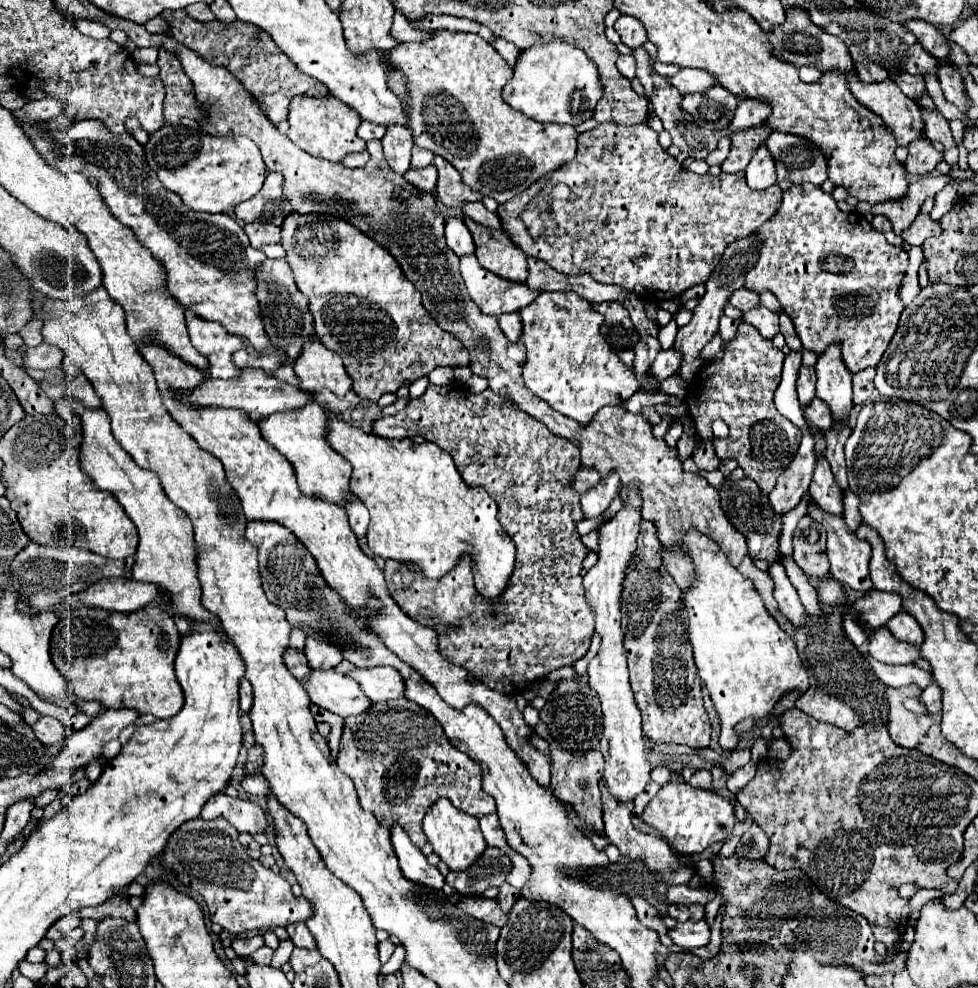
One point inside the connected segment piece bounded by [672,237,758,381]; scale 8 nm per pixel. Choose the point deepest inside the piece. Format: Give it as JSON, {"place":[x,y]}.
{"place":[739,258]}

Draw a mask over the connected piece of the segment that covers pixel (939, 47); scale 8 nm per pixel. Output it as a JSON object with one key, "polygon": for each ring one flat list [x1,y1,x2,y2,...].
{"polygon":[[920,19,906,21,904,27,918,37,918,41,922,43,922,47,926,47,926,51,930,55,934,55,938,59,950,57,950,41,940,33,938,27,930,25,926,21,920,21]]}

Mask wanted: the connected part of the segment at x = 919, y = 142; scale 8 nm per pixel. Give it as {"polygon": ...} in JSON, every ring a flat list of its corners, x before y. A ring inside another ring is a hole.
{"polygon":[[916,139,908,145,908,159,904,161,904,167,910,175,926,175,936,169,936,165,942,161,942,153,932,147,928,139]]}

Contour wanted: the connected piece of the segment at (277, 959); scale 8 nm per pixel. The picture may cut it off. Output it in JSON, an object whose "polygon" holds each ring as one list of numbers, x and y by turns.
{"polygon":[[282,941,282,943,280,943,280,947,274,951,274,957,272,957,272,963,270,963,270,967,274,967,274,969,280,969,284,963,288,963,288,959,290,959,292,951,294,951,294,945,292,945,292,941]]}

